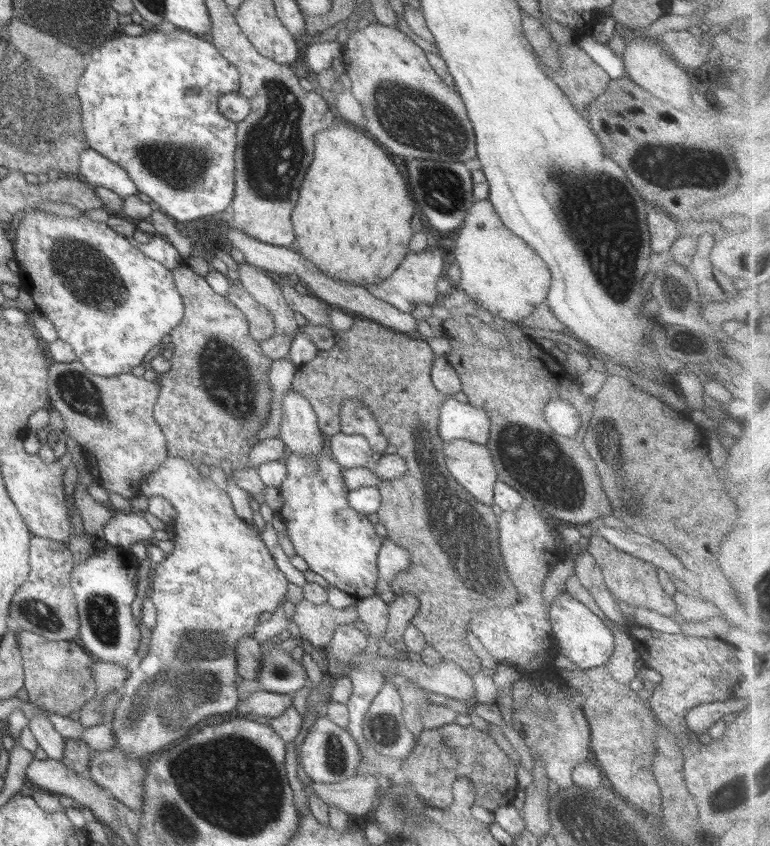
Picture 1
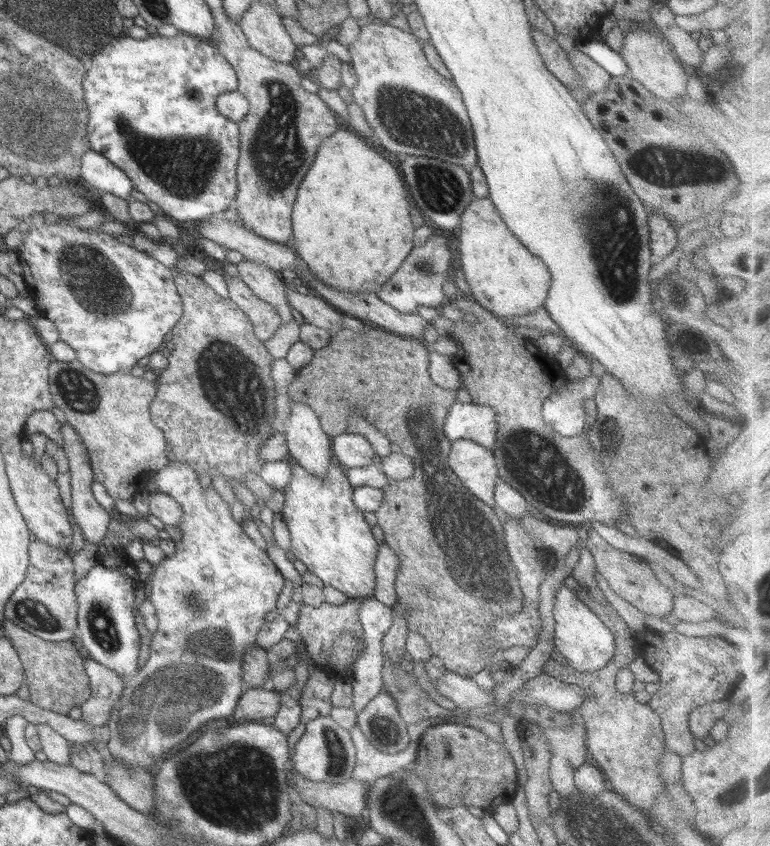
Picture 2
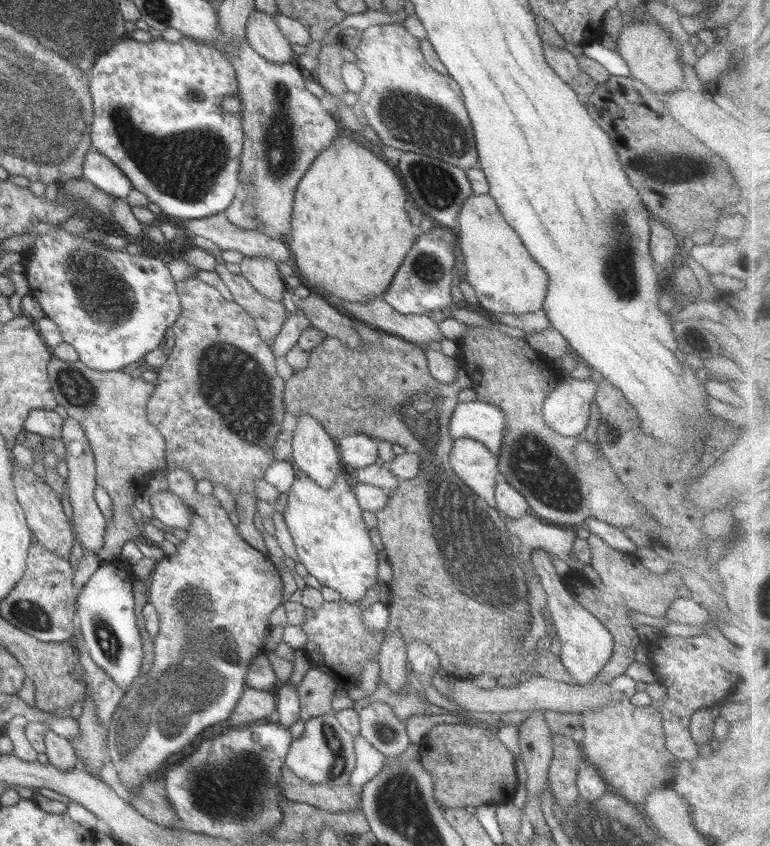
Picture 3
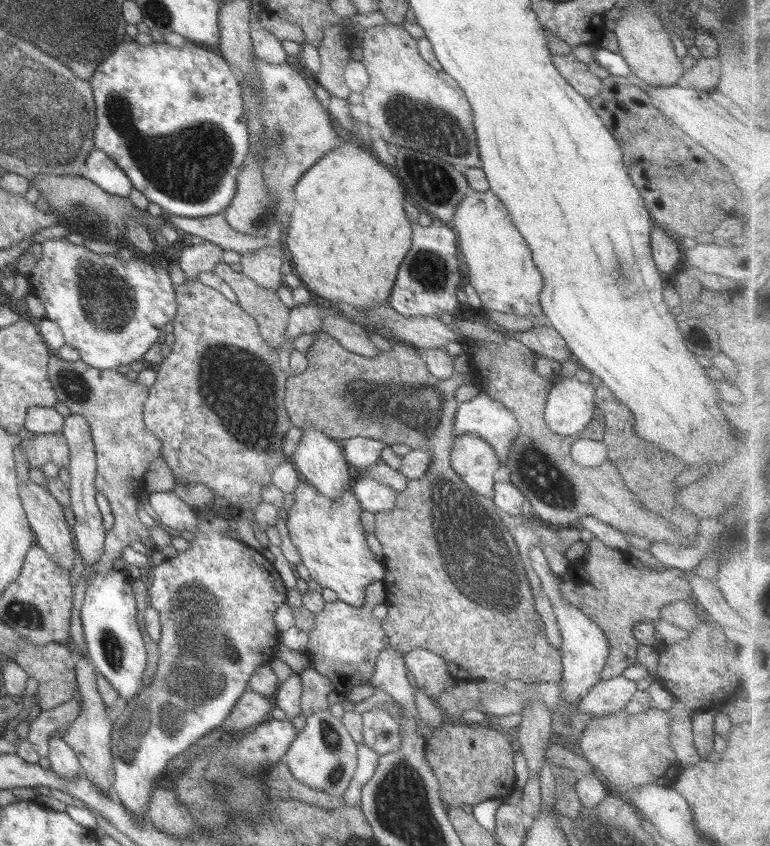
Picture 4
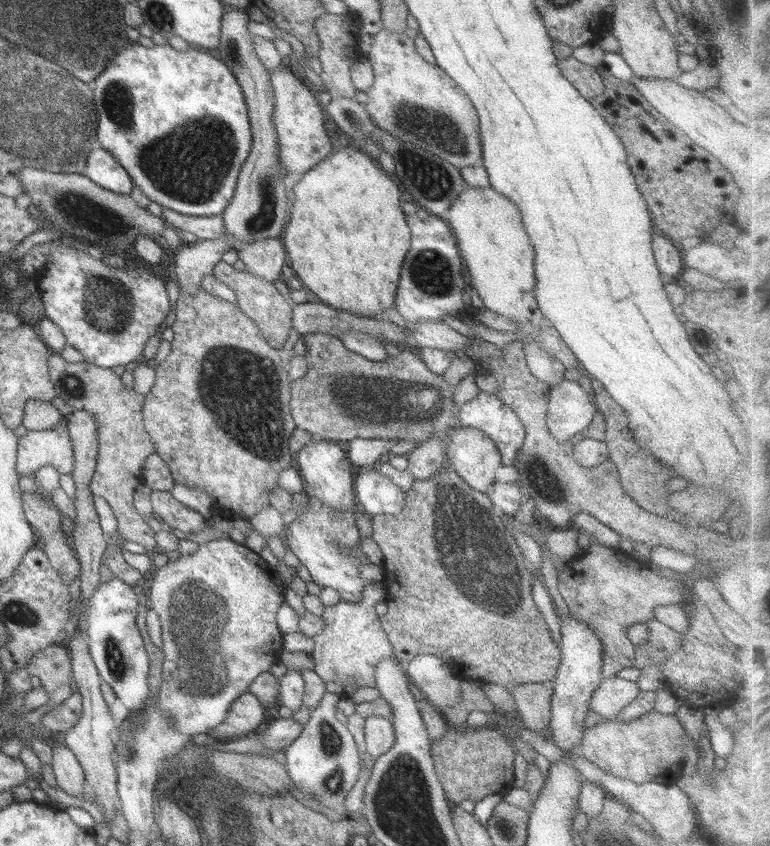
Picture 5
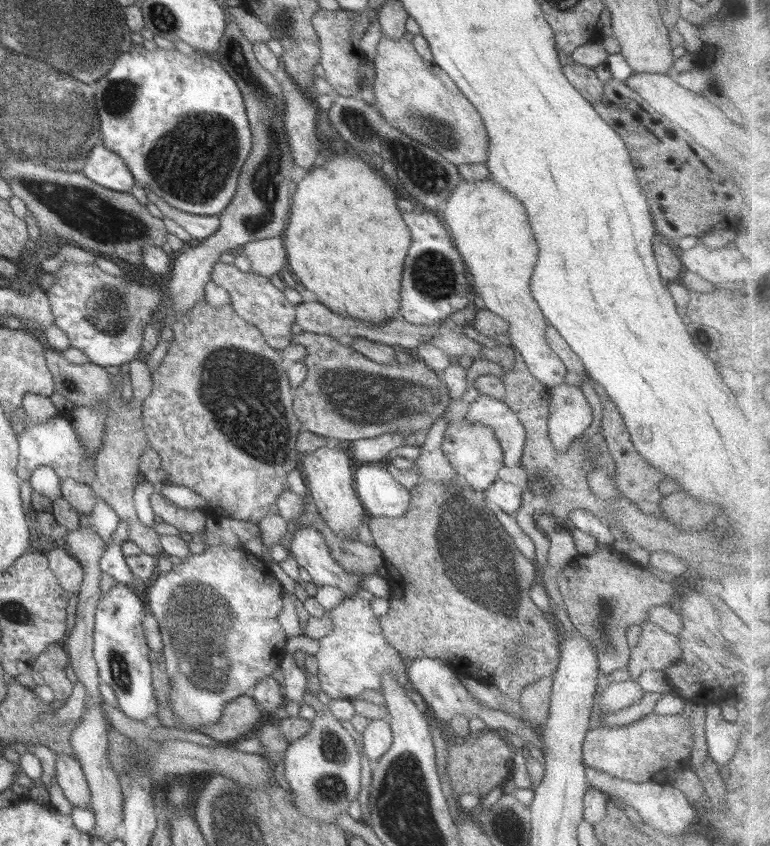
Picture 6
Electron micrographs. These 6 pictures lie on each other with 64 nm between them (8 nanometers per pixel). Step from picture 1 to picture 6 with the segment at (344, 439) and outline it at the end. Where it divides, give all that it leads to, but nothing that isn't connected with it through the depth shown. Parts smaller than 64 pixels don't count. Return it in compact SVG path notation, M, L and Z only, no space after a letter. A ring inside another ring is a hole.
M391 433L375 438L352 441L354 446L352 446L352 453L350 455L355 463L379 463L382 458L388 456L392 449L400 448L406 438L405 435Z

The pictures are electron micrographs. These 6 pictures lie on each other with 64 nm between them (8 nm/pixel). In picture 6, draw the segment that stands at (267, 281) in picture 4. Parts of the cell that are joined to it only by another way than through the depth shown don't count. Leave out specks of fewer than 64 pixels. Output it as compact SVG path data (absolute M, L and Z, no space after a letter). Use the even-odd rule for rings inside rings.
M281 237L258 239L243 246L242 254L250 261L250 268L254 273L269 279L274 274L281 275L287 262L287 252Z

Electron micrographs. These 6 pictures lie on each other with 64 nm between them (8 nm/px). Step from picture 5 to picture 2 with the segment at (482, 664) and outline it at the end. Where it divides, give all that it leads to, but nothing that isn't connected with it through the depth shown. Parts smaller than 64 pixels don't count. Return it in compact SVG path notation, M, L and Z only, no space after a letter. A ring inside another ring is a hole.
M370 323L362 332L342 329L328 346L315 350L313 360L298 370L288 384L290 404L304 403L318 415L322 431L328 437L339 436L347 430L350 409L360 409L366 421L384 434L391 444L398 445L414 462L414 473L407 479L392 480L384 487L383 503L376 510L376 524L384 531L384 543L388 543L400 557L396 570L396 604L393 616L402 613L408 617L408 630L420 633L429 644L432 653L444 660L456 673L472 677L481 670L510 672L517 668L504 659L502 650L486 644L490 628L486 626L496 614L516 614L522 606L522 594L514 570L510 568L508 554L504 552L502 524L494 509L476 498L454 474L448 464L450 442L443 428L450 405L456 401L457 390L438 386L429 376L430 348L424 341L402 338ZM588 528L588 537L584 544L594 557L596 570L607 580L611 591L614 591L617 596L622 597L645 614L670 619L673 598L676 593L671 592L659 582L645 559L615 549L592 528ZM591 595L583 601L589 609L598 615L598 618L612 631L616 640L630 640L629 646L618 648L614 662L609 662L606 668L589 673L581 673L568 664L558 664L549 658L543 667L544 673L565 682L586 688L586 699L580 705L578 714L586 727L586 748L590 756L589 761L604 772L604 778L612 782L614 790L624 796L630 806L646 808L650 815L650 808L657 806L657 799L665 791L659 776L659 764L665 735L662 733L661 718L655 710L647 704L641 703L632 693L620 693L616 690L614 682L619 670L628 666L634 660L634 646L636 632L628 627L626 622L618 615L614 608L604 608L603 605Z

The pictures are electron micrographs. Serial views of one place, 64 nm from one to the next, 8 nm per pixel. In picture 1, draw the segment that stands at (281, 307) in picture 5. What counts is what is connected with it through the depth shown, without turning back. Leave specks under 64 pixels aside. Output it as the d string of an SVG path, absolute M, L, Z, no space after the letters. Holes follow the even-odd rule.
M239 281L233 282L227 298L244 314L249 323L249 334L254 340L264 341L275 334L275 323L270 312L256 302Z

